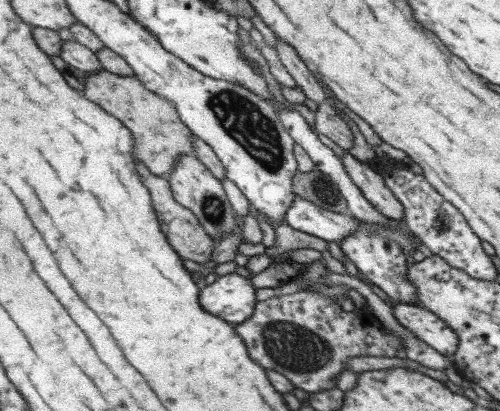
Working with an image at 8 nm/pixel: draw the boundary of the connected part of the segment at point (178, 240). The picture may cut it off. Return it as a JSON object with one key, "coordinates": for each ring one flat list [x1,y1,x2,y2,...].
{"coordinates":[[139,161,135,162,135,173,139,175,141,183,147,188,151,197,151,207,157,215,157,223,159,223,159,229,165,235,167,242,172,246,172,249,180,256,181,259,193,260,193,262,199,262,199,264,205,264,209,262,211,258,211,252,214,249,213,240,199,224,199,221,195,218,195,215,175,202,168,186,167,178,155,176,149,172,149,169,145,168,145,165]]}

